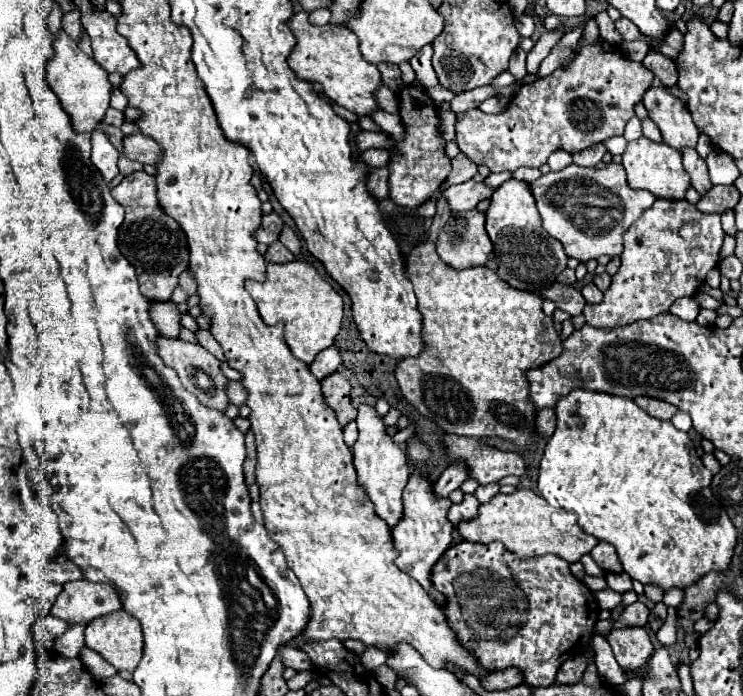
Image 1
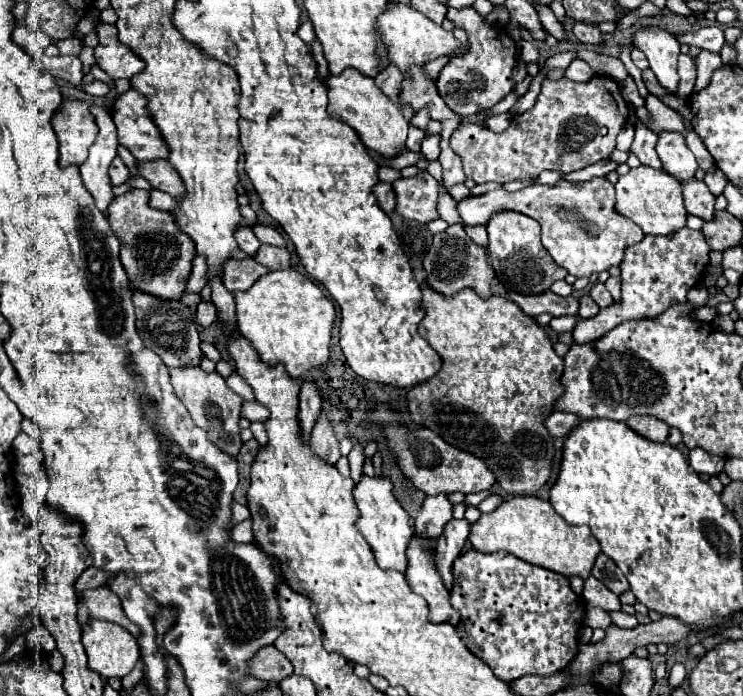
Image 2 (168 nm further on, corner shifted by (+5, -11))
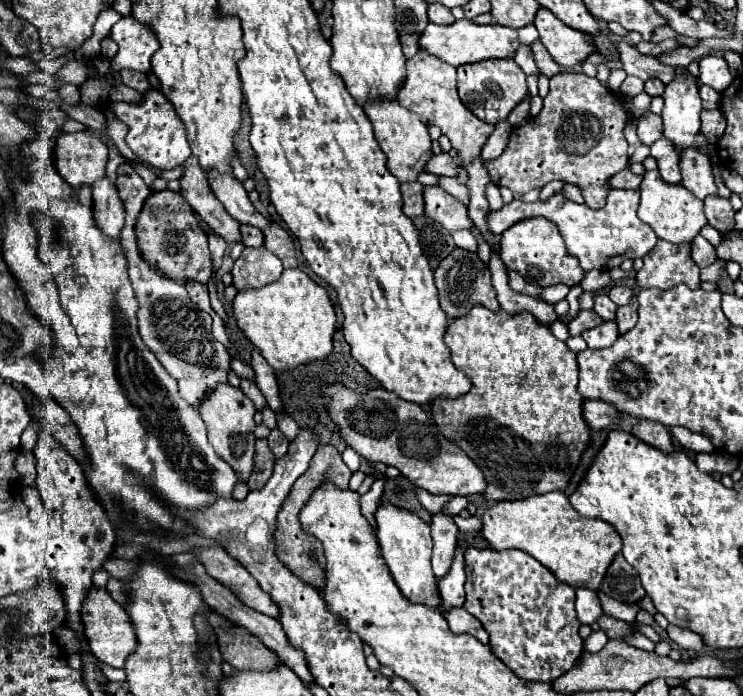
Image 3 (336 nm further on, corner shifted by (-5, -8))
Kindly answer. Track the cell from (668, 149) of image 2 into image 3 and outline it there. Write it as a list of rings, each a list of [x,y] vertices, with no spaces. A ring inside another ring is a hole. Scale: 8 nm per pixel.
[[[687,148],[681,152],[681,184],[699,200],[707,196],[717,196],[717,184],[713,176],[713,168],[707,156],[699,154],[695,148]]]

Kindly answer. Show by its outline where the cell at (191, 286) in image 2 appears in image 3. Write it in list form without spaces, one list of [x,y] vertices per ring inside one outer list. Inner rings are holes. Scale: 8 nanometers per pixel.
[[[209,234],[209,248],[211,248],[215,268],[219,268],[221,260],[223,260],[223,254],[225,254],[225,248],[227,248],[227,242],[223,238],[215,236],[215,234]]]

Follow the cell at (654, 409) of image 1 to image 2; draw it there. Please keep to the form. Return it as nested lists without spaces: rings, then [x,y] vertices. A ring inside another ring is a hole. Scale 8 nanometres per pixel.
[[[629,417],[627,425],[637,431],[639,435],[651,439],[651,441],[667,441],[669,435],[669,425],[661,423],[661,419],[653,419],[653,417]]]

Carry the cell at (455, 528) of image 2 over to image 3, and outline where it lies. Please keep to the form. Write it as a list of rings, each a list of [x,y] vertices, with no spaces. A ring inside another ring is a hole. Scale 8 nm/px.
[[[461,546],[455,550],[455,562],[451,566],[451,572],[439,580],[439,592],[443,600],[441,612],[449,612],[451,608],[459,608],[465,602],[465,564],[463,564],[463,552],[467,546]]]

